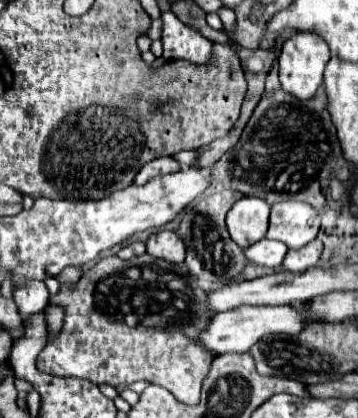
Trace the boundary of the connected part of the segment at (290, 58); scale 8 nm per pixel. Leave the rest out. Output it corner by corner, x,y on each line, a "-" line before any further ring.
297,30
293,32
281,48
279,54
279,80
281,86
297,96
299,100
307,100
309,96
313,96
319,88
319,84
323,82
323,68
329,62
329,46
327,42
313,30

